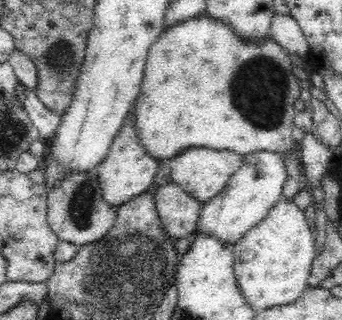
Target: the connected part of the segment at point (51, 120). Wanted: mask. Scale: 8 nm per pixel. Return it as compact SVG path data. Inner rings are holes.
M26 89L26 99L22 106L27 111L32 125L38 130L41 140L47 143L56 135L60 127L61 116L42 105L33 89Z

